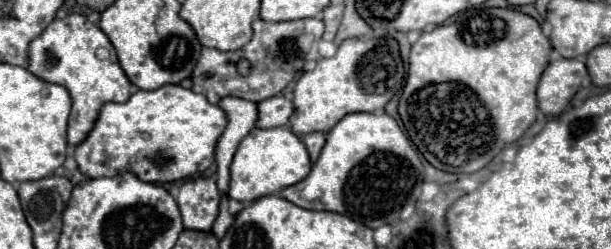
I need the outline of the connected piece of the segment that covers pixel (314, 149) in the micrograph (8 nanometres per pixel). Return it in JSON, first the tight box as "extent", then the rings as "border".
{"extent":[302,133,326,161],"border":[[[308,133],[308,135],[302,137],[302,141],[304,141],[304,145],[306,145],[308,153],[310,153],[310,159],[316,161],[322,147],[324,147],[324,143],[326,143],[326,135],[324,133]]]}

